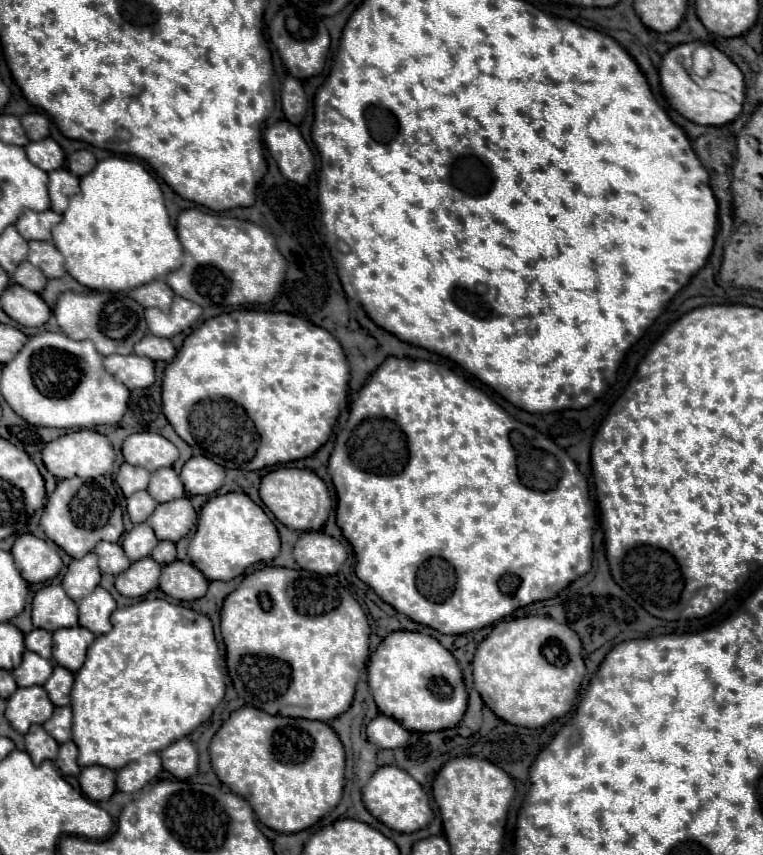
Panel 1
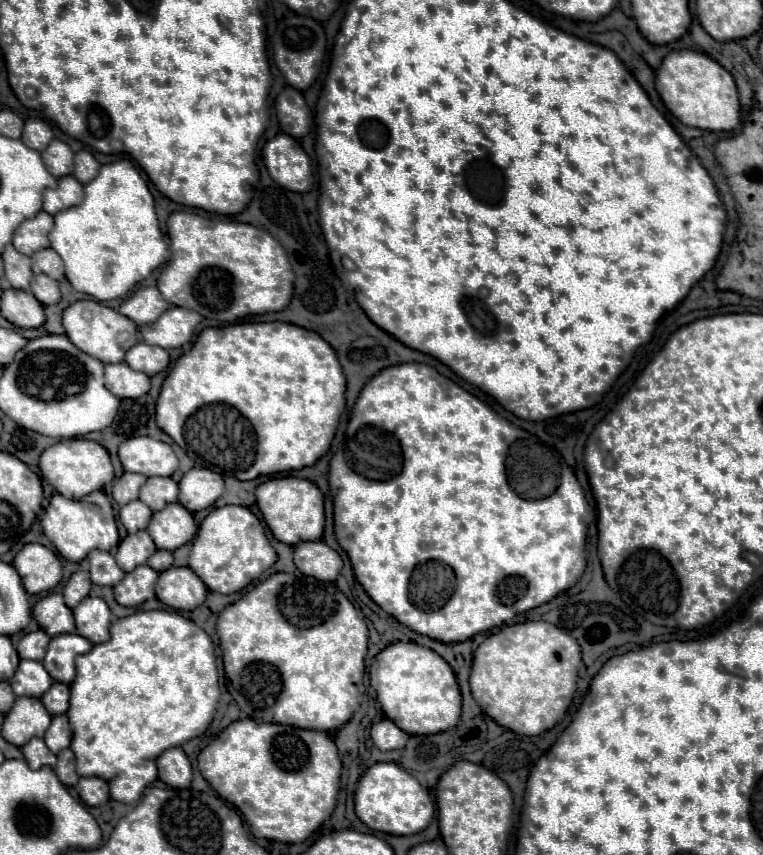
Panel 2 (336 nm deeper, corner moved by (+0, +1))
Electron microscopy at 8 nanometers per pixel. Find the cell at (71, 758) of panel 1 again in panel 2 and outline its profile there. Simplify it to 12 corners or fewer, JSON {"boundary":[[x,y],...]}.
{"boundary":[[69,748],[57,754],[57,778],[65,786],[75,786],[75,756]]}

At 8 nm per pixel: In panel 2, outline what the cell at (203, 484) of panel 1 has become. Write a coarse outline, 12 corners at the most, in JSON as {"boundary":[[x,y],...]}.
{"boundary":[[191,468],[179,482],[179,502],[197,512],[223,494],[223,476]]}

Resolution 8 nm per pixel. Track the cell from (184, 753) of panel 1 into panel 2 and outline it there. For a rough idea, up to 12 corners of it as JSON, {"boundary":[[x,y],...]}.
{"boundary":[[183,748],[157,758],[159,778],[171,788],[189,788],[191,762]]}

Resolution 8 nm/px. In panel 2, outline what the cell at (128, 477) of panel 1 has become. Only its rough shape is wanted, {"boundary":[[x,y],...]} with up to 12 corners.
{"boundary":[[125,472],[113,484],[113,500],[123,506],[139,498],[145,476]]}

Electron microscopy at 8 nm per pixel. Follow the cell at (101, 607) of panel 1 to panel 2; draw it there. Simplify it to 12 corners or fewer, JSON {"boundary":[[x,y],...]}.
{"boundary":[[87,596],[75,610],[77,634],[91,644],[109,640],[111,610]]}

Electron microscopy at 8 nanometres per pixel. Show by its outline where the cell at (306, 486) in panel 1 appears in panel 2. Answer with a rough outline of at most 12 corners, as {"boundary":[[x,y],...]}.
{"boundary":[[295,476],[255,488],[273,536],[319,540],[323,494]]}

